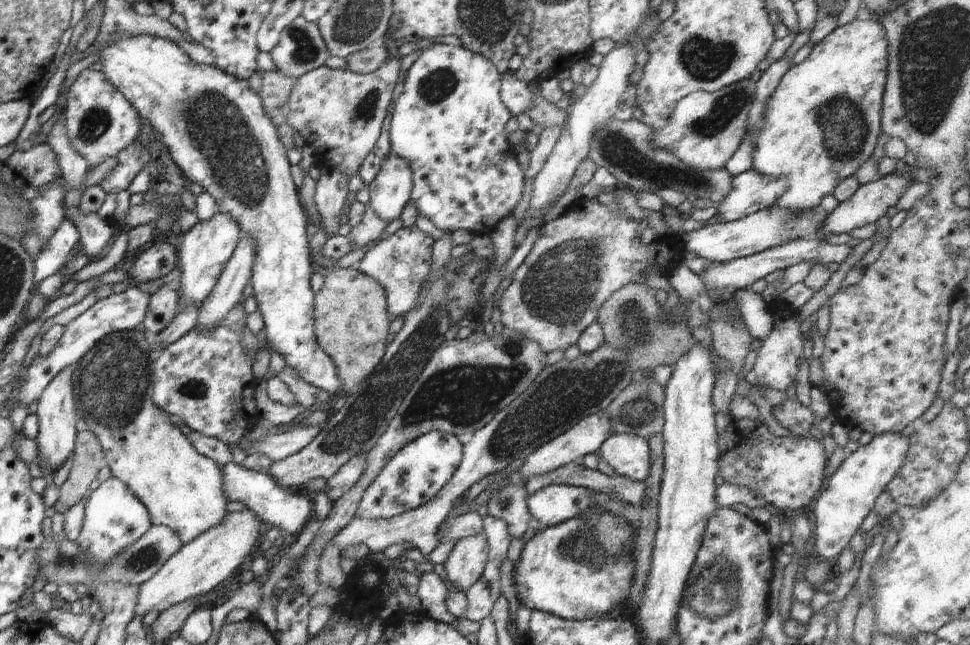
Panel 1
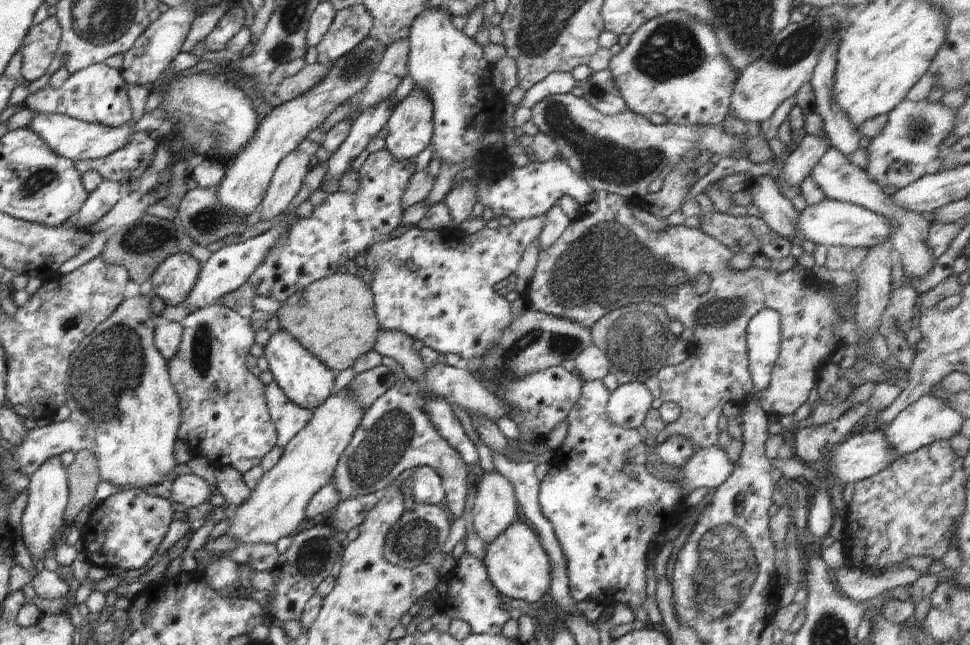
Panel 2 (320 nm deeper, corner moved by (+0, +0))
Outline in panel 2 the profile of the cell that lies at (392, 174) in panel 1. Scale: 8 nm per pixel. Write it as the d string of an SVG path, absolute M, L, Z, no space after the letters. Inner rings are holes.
M414 87L393 108L386 126L388 152L396 160L415 158L432 143L433 102L429 94Z

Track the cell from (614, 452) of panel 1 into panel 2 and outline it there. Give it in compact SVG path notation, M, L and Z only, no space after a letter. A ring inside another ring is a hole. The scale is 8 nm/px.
M719 444L698 449L692 458L680 467L683 470L683 478L678 484L683 488L682 499L700 486L720 486L732 474L734 466L728 453Z

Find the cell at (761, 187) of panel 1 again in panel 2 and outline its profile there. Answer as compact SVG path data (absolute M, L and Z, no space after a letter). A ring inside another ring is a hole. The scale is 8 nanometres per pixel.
M806 133L798 147L789 153L779 179L783 183L793 184L799 188L799 184L806 176L812 174L830 146L832 146L831 140L827 135L816 136Z

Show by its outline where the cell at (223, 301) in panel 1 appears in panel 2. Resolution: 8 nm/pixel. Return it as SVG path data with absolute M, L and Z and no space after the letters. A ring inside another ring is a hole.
M304 139L288 156L285 156L274 171L262 203L260 220L270 220L286 210L290 201L304 184L304 176L311 170L310 158L315 155L319 144Z

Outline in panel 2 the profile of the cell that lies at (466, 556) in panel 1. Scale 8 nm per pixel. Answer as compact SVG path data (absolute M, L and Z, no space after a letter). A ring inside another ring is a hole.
M484 471L475 485L473 527L485 546L497 537L518 514L514 487L498 471Z

